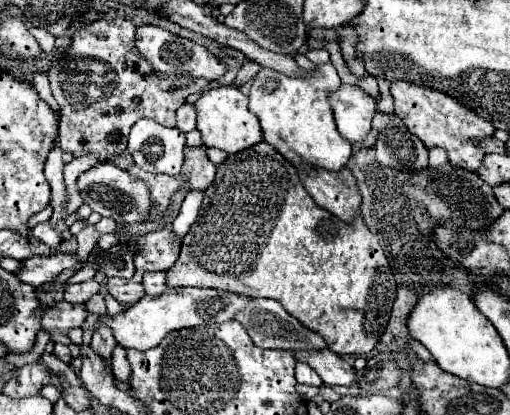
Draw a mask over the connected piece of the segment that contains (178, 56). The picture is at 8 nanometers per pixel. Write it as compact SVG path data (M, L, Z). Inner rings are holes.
M140 26L136 28L134 36L136 50L140 52L142 58L146 58L158 76L194 76L194 78L204 78L204 80L216 80L226 72L226 64L216 58L208 48L180 38L160 26Z

